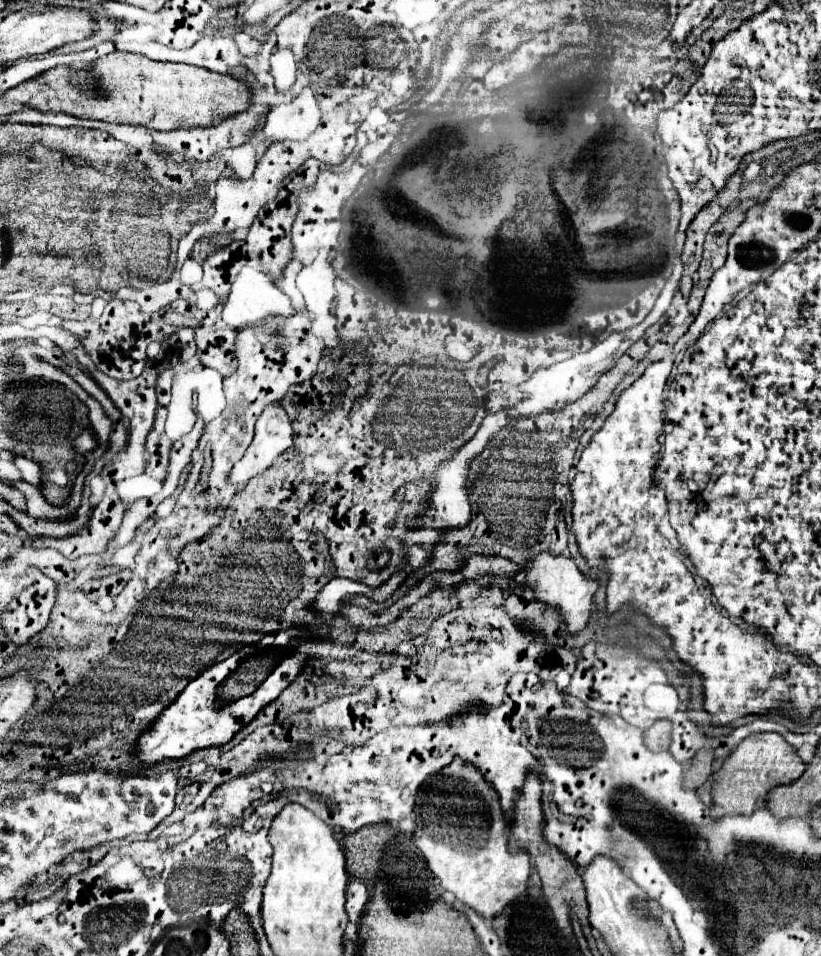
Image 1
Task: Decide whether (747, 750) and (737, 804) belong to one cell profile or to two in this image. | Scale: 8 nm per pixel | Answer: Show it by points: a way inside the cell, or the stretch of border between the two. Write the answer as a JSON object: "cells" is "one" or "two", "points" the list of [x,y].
{"cells":"one","points":[[725,783]]}

